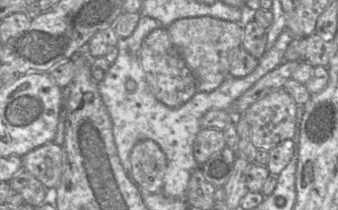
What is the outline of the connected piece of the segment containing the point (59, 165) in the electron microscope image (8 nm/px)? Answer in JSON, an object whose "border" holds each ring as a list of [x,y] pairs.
{"border":[[[48,142],[21,157],[23,169],[32,174],[48,190],[56,190],[64,168],[65,152]]]}

